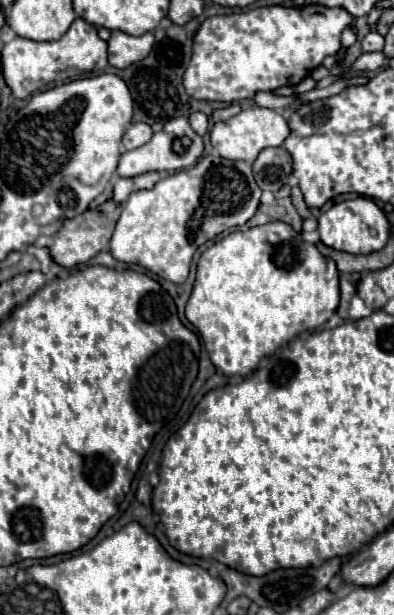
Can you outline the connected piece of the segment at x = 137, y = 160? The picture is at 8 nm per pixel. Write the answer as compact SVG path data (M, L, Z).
M174 118L174 120L168 120L164 124L164 128L160 132L156 132L148 144L140 146L140 148L134 148L130 152L124 152L120 156L120 162L118 162L118 170L116 174L118 176L126 176L126 178L132 178L132 176L138 176L138 174L144 174L144 172L164 172L164 170L180 170L180 168L188 168L188 166L194 166L198 162L198 158L202 156L204 152L204 142L202 142L202 136L198 136L188 118Z

